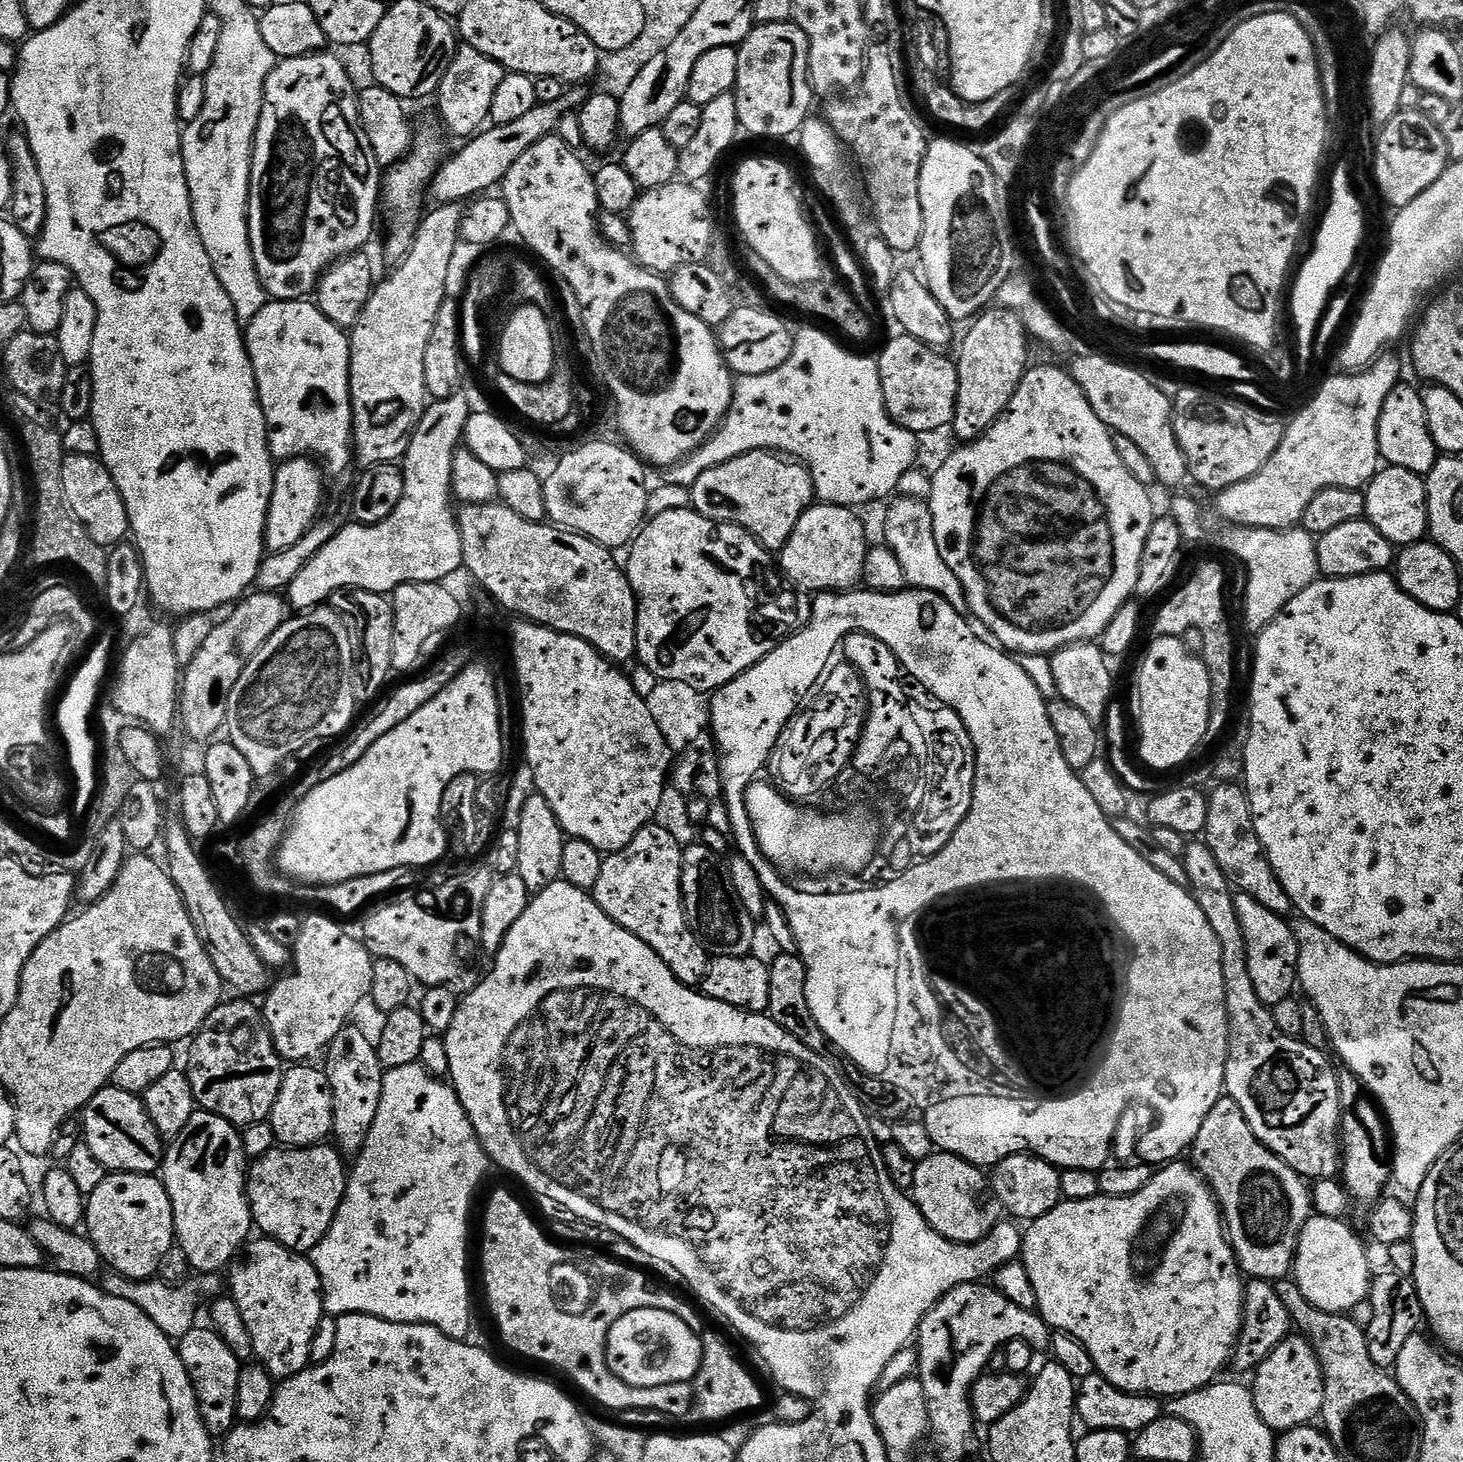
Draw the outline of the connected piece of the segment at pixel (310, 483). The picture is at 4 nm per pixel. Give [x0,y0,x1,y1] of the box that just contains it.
[264,456,324,553]

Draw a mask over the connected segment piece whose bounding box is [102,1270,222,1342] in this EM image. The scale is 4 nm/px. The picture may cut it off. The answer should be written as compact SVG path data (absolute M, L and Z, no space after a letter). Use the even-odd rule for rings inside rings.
M108 1270L103 1273L102 1287L106 1294L110 1294L114 1298L126 1298L126 1302L134 1302L134 1306L138 1306L138 1310L147 1314L150 1322L154 1322L154 1326L158 1326L158 1330L162 1330L162 1334L166 1334L173 1342L178 1342L183 1336L190 1334L190 1330L197 1323L196 1311L200 1308L200 1299L203 1296L216 1298L222 1292L220 1290L222 1280L219 1275L200 1274L195 1278L197 1280L192 1280L189 1284L163 1284L160 1278L127 1280L117 1272Z

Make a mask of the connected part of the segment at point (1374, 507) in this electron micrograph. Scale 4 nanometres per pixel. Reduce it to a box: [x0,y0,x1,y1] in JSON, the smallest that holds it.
[1364,466,1428,545]

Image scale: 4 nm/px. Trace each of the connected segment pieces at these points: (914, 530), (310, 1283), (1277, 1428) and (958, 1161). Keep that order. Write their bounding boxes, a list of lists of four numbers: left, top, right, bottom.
[[884,496,968,608],[226,1238,326,1382],[1251,1334,1324,1433],[910,1151,1001,1244]]

